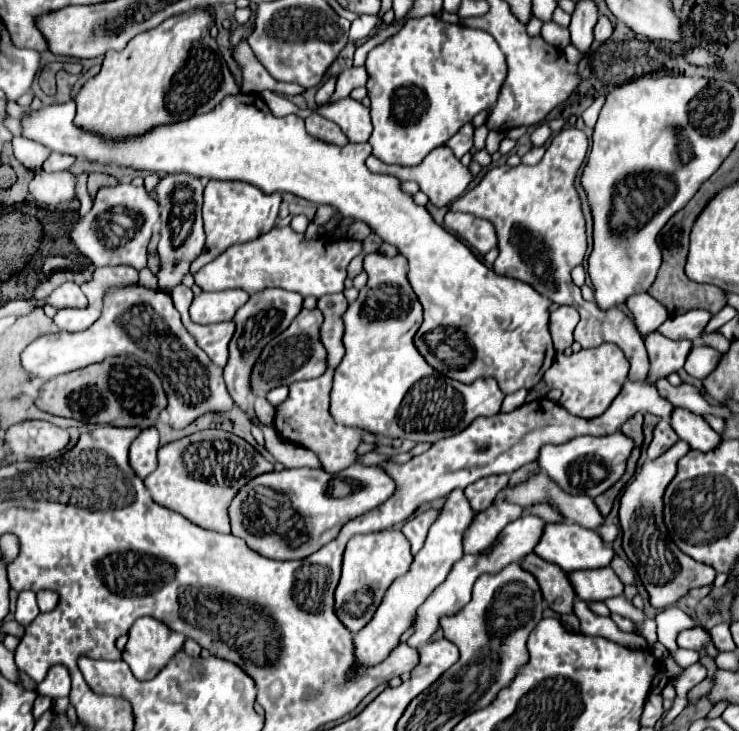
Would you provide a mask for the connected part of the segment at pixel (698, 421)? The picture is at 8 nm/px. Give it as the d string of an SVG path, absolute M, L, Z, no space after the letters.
M674 408L670 414L670 424L680 440L688 442L694 450L708 452L720 444L720 434L714 432L704 418L692 414L684 408Z

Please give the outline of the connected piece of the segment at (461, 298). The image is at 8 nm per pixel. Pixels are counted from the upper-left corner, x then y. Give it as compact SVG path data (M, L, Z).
M244 92L230 94L208 114L196 114L196 118L174 122L172 126L158 126L156 130L148 130L148 134L144 136L132 136L132 138L104 138L96 132L76 126L74 116L76 116L74 100L46 106L22 120L24 128L22 134L30 140L44 144L52 152L70 154L76 158L82 156L102 166L116 164L120 168L148 170L160 174L188 172L198 178L248 182L266 194L290 192L318 206L328 204L336 208L342 214L342 218L362 220L372 228L372 232L376 232L382 238L382 242L396 246L398 252L408 258L408 282L424 308L424 320L414 336L414 346L424 356L424 360L430 362L434 370L462 384L472 384L476 378L494 378L504 394L512 394L520 388L530 390L540 380L546 350L550 350L552 346L552 338L548 332L548 306L552 302L540 296L526 282L498 276L494 270L486 268L468 250L464 242L460 242L454 234L438 226L424 206L414 204L412 196L400 190L398 178L370 172L364 164L368 154L372 154L370 144L346 144L340 148L310 138L306 134L302 118L292 114L276 118L266 106L266 102L260 98L260 94L244 94Z

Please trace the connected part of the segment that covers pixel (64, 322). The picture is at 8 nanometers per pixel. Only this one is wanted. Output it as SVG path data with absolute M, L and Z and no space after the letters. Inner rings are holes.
M94 304L86 308L60 308L54 316L54 322L60 330L80 332L84 328L90 328L100 315L100 306L94 306Z

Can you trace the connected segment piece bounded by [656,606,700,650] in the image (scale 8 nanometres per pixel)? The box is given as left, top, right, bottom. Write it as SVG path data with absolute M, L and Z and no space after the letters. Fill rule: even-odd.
M670 606L670 608L662 610L656 616L656 624L658 624L658 640L668 650L676 650L676 632L680 632L684 628L700 626L694 618L690 618L686 612L682 612L676 606Z

